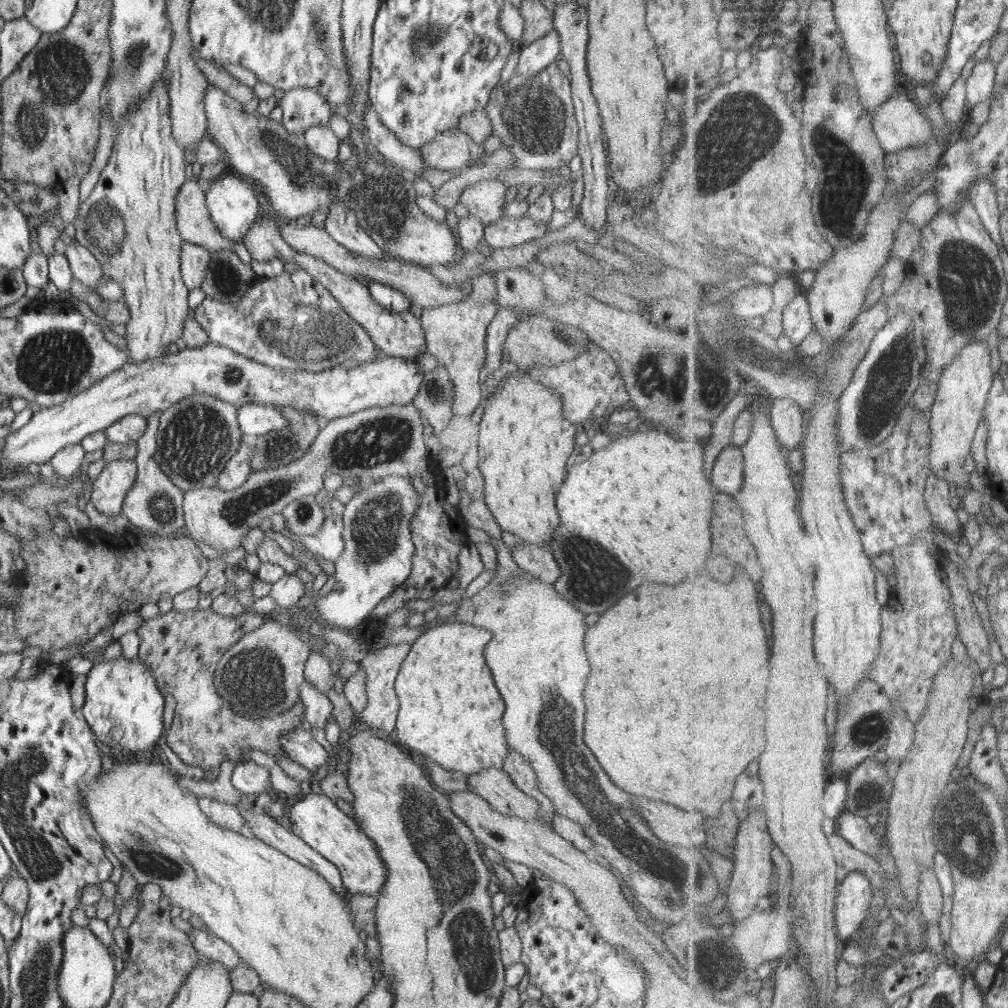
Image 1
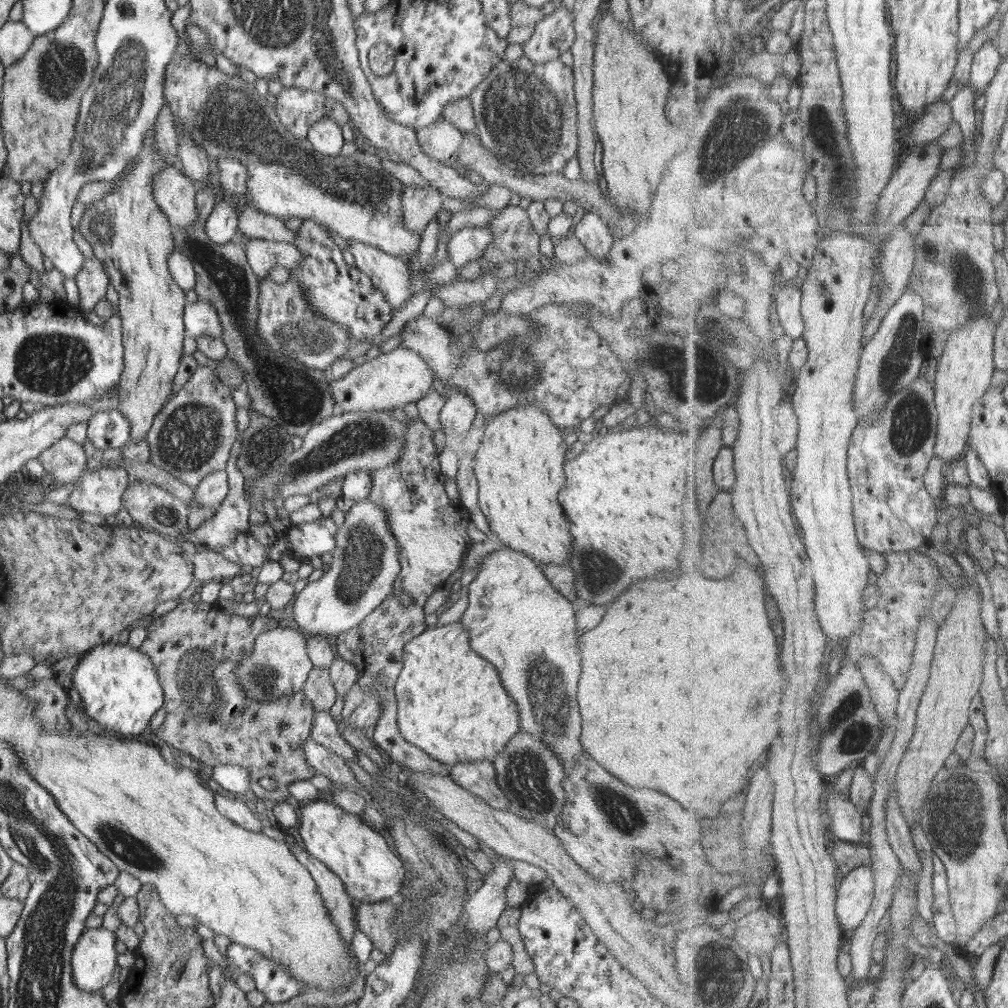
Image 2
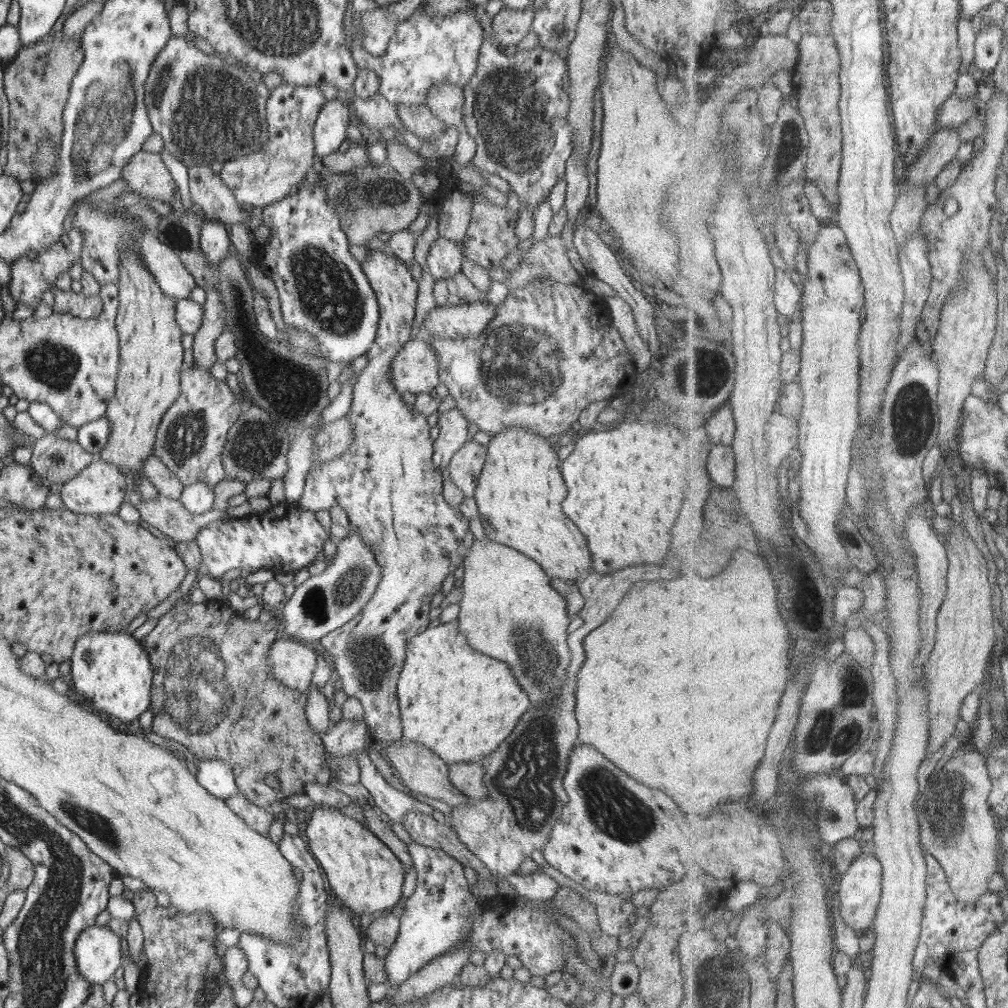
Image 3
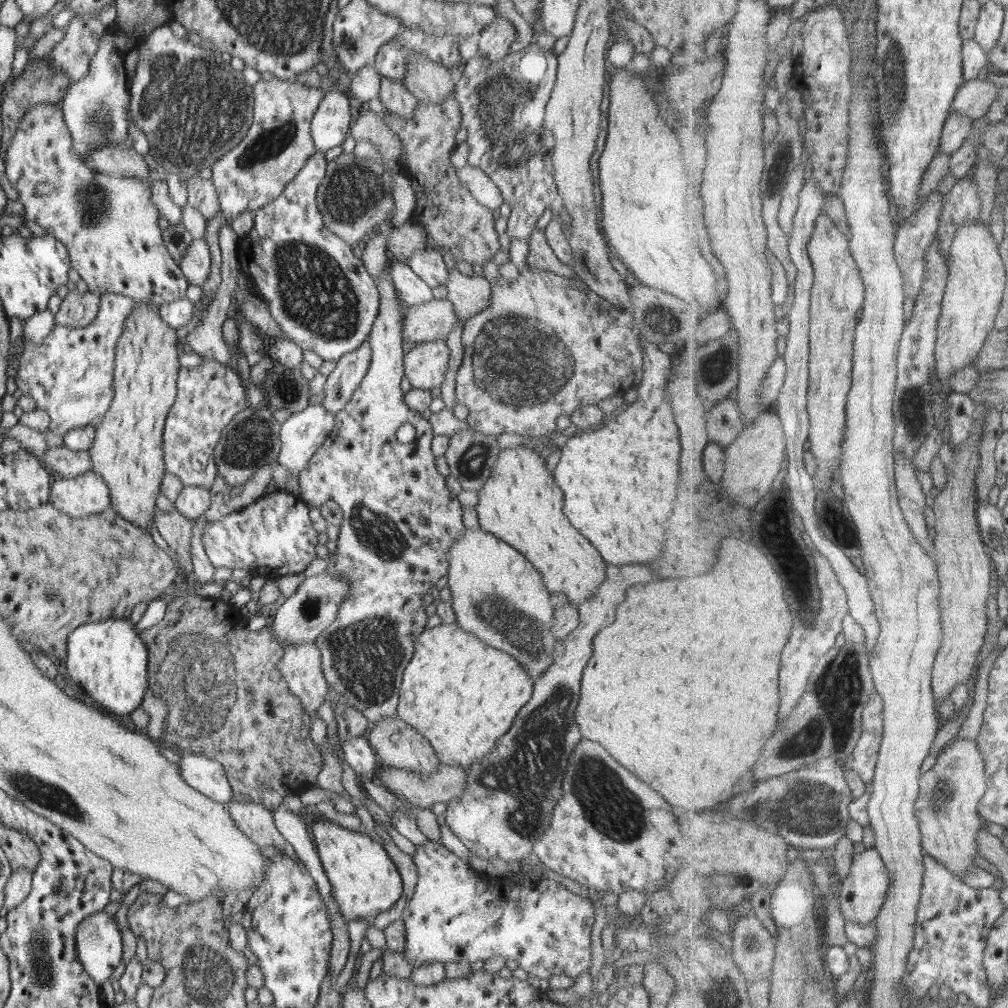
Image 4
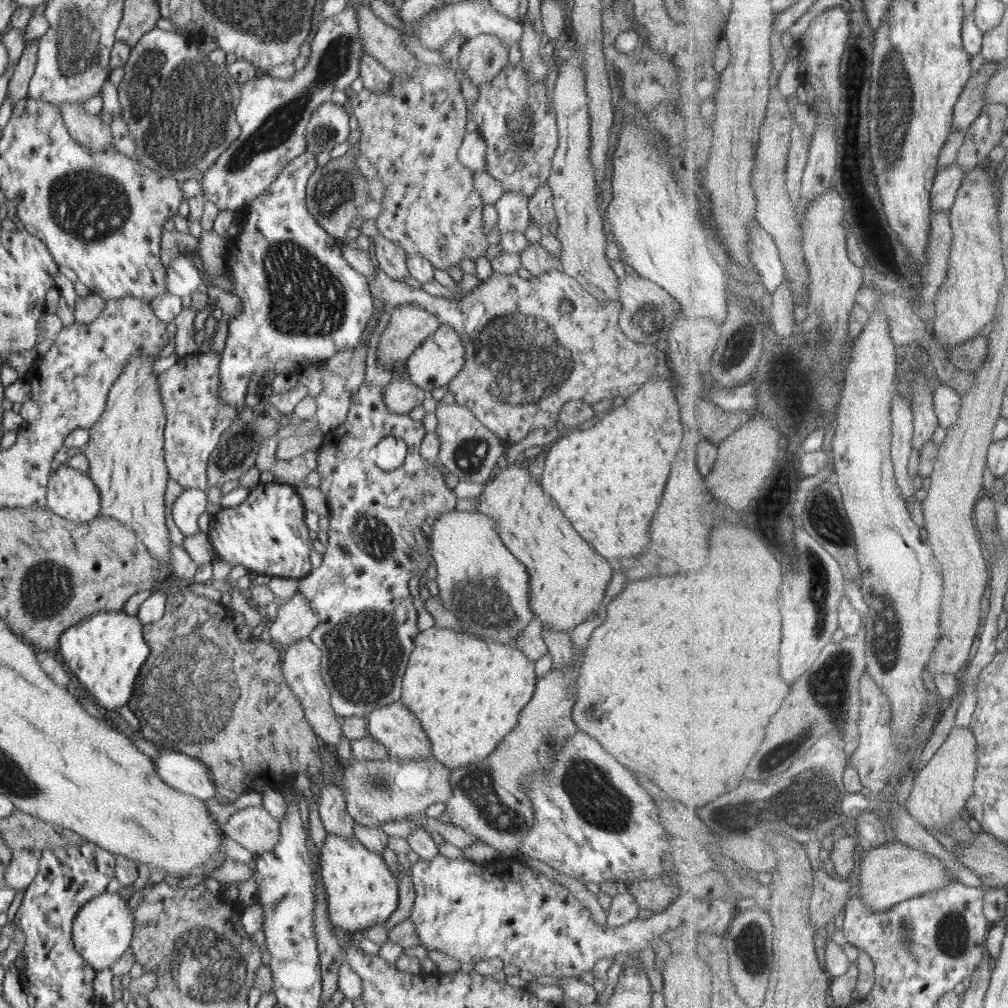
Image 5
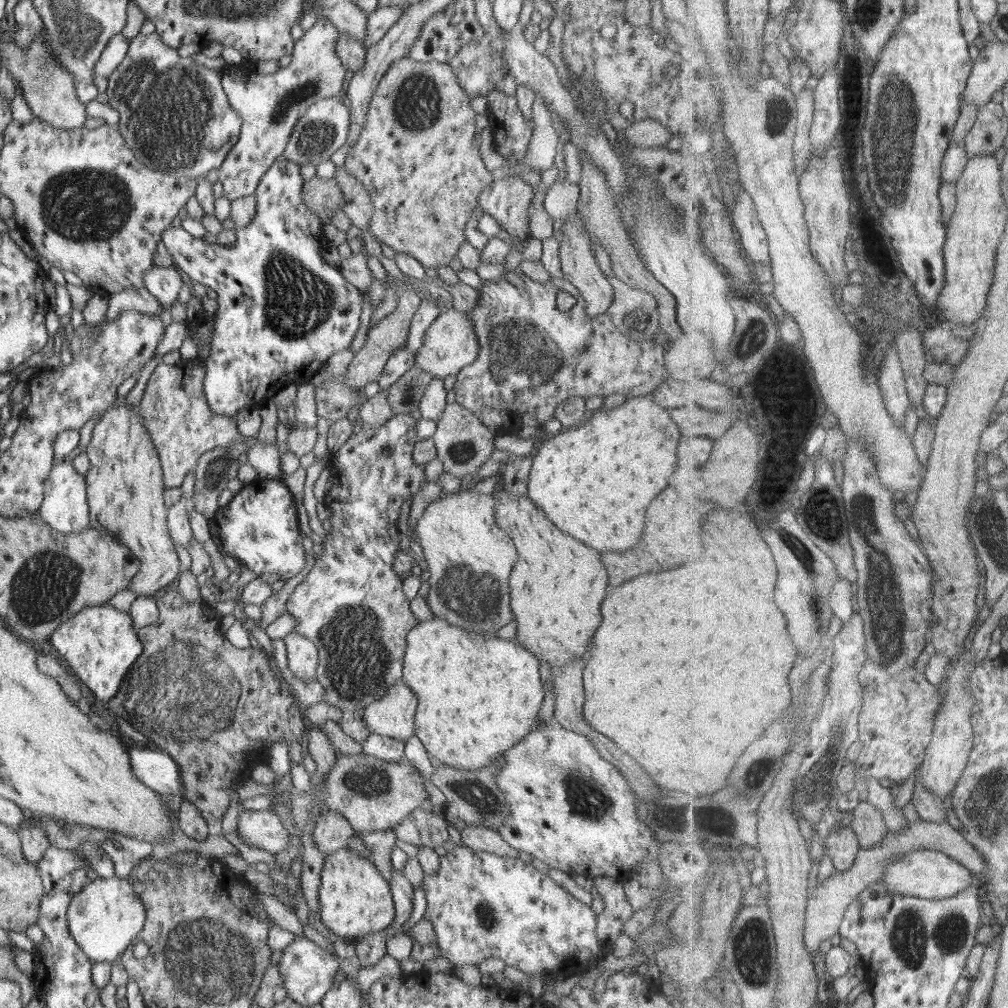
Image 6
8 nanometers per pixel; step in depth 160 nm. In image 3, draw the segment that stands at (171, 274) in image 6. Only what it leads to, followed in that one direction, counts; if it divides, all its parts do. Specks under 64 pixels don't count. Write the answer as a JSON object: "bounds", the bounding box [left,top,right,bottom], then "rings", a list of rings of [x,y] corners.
{"bounds":[200,221,233,267],"rings":[[[207,221],[201,226],[200,246],[212,267],[233,248],[230,229],[220,221]]]}

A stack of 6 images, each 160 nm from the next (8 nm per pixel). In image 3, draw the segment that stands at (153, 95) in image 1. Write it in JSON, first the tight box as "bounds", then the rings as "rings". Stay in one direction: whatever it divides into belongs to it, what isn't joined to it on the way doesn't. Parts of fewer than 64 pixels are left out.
{"bounds":[96,247,184,480],"rings":[[[126,247],[119,254],[119,273],[117,287],[119,290],[119,307],[115,325],[119,334],[120,362],[116,381],[115,394],[108,402],[105,413],[110,420],[112,429],[108,435],[108,443],[100,454],[96,455],[102,462],[116,466],[124,476],[131,474],[133,480],[144,476],[144,460],[154,453],[157,428],[162,416],[181,394],[181,370],[184,368],[182,347],[183,332],[176,322],[177,298],[167,295],[157,284],[157,280],[149,273],[139,254]]]}

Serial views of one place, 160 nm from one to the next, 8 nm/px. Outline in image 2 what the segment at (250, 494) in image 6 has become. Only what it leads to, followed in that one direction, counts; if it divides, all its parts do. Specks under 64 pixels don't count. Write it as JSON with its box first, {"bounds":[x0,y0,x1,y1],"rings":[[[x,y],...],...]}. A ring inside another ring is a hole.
{"bounds":[217,517,338,567],"rings":[[[321,517],[302,524],[293,524],[284,535],[289,542],[288,554],[295,556],[300,562],[320,557],[324,553],[333,553],[338,527],[331,517]],[[244,532],[236,535],[236,541],[230,547],[217,550],[218,554],[224,555],[229,561],[235,562],[240,566],[249,564],[252,567],[261,567],[266,561],[270,560],[268,554],[270,547],[260,545],[254,535]]]}

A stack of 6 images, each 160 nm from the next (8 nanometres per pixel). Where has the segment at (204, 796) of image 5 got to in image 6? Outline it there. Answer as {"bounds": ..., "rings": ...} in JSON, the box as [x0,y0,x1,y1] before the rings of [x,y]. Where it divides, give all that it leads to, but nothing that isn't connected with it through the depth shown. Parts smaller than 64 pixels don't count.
{"bounds":[129,746,183,794],"rings":[[[131,746],[129,759],[133,775],[138,777],[153,791],[164,794],[183,794],[180,767],[164,751],[156,751],[144,746]]]}

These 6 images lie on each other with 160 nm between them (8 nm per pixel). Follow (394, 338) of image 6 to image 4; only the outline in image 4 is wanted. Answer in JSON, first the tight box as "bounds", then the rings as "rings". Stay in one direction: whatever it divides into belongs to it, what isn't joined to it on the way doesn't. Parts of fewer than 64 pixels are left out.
{"bounds":[402,298,458,342],"rings":[[[433,298],[430,302],[422,304],[413,304],[405,309],[405,317],[402,320],[402,340],[410,342],[428,342],[435,341],[439,338],[446,341],[446,336],[454,330],[458,324],[455,306],[446,299]]]}

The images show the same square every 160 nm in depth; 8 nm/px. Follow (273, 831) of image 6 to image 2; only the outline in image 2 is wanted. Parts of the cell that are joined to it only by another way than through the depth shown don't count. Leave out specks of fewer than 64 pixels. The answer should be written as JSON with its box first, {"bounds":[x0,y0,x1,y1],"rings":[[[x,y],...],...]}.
{"bounds":[214,793,262,832],"rings":[[[215,793],[214,804],[216,808],[226,817],[230,818],[232,822],[238,826],[244,827],[247,831],[260,832],[262,829],[262,823],[260,819],[254,815],[254,809],[252,809],[246,799],[236,798],[236,796],[230,796],[226,794]]]}

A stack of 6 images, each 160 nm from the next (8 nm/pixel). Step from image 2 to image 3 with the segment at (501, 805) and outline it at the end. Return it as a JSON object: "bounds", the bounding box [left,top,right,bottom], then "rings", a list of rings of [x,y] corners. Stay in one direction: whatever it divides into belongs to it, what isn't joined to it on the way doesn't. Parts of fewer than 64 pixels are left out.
{"bounds":[448,763,490,805],"rings":[[[451,763],[448,767],[450,782],[467,797],[483,805],[490,793],[482,782],[485,773],[482,763]]]}

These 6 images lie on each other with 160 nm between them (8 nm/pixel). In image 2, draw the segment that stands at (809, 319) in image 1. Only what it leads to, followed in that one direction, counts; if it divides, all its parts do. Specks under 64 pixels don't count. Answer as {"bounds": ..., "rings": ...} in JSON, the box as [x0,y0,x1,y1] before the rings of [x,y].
{"bounds":[777,283,807,339],"rings":[[[791,283],[786,288],[777,289],[778,313],[780,324],[788,335],[797,339],[804,337],[807,331],[807,320],[803,313],[805,290]]]}

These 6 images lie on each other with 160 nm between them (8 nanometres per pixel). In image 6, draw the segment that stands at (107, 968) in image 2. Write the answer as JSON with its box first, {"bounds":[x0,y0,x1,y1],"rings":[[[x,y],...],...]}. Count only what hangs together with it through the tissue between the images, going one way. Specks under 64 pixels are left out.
{"bounds":[66,877,147,963],"rings":[[[99,877],[86,883],[82,891],[72,897],[66,912],[69,933],[84,955],[94,963],[117,962],[144,927],[146,918],[147,910],[130,880],[117,877]]]}

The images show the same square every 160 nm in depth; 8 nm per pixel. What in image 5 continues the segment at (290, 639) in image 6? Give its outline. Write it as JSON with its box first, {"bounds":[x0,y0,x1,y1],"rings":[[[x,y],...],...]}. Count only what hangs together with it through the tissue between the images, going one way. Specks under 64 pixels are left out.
{"bounds":[281,638,342,747],"rings":[[[303,638],[285,646],[286,654],[282,661],[281,673],[286,679],[286,685],[300,699],[307,721],[317,734],[331,747],[336,747],[342,740],[341,718],[331,707],[331,694],[321,675],[321,650],[309,638]]]}

